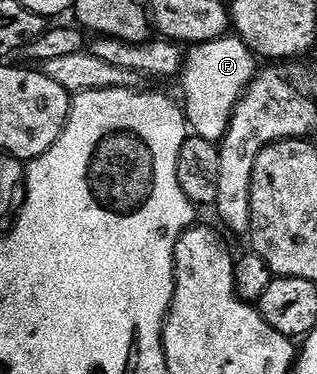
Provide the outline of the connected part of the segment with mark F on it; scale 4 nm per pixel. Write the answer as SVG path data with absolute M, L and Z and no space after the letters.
M224 36L209 43L196 44L186 53L181 71L186 100L183 111L188 127L196 135L220 143L234 106L257 73L255 63L257 58L253 52L236 36Z

